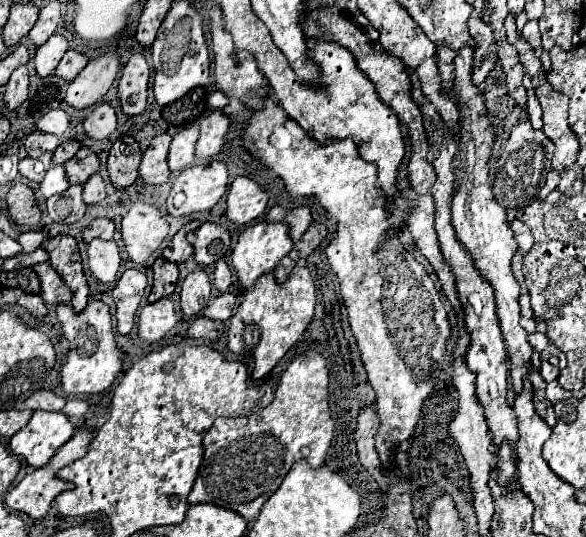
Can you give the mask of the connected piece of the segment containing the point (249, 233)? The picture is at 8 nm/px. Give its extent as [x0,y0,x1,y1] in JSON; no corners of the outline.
[231,222,293,288]

